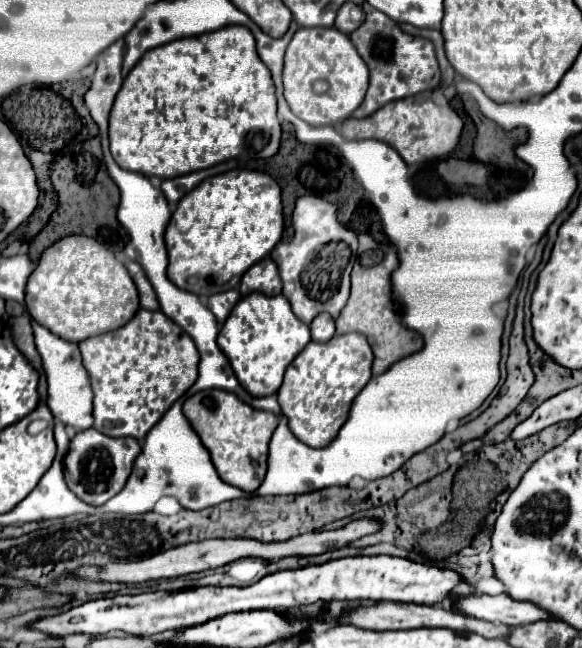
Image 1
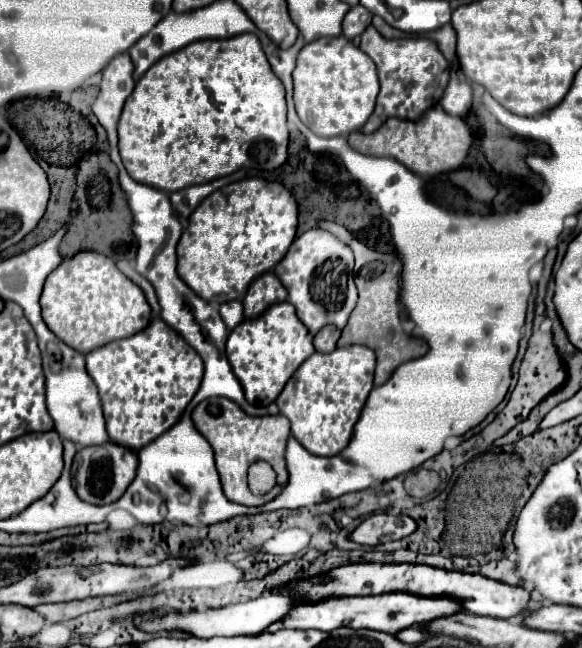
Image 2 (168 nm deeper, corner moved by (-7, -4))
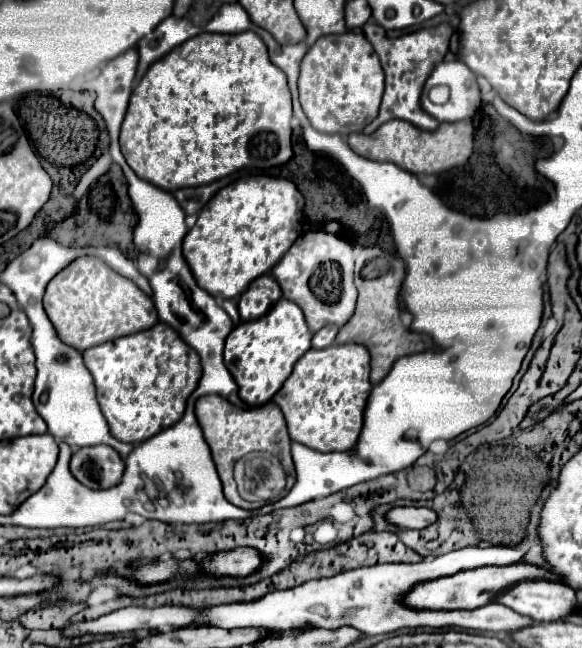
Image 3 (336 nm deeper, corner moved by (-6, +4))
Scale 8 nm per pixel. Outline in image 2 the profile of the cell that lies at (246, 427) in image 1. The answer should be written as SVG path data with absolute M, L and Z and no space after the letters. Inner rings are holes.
M208 398L194 408L192 420L196 430L210 442L214 450L216 468L228 500L244 506L262 506L268 502L268 498L274 498L288 482L284 450L286 450L286 440L290 436L290 422L282 414L248 416L236 402L228 398ZM258 460L266 460L276 472L276 486L268 494L254 494L248 486L248 468Z

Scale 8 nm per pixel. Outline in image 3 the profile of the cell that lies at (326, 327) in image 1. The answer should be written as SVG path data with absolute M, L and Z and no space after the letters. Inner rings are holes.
M325 326L319 332L315 332L313 334L313 348L327 348L327 346L331 346L335 342L337 332L339 332L337 326Z

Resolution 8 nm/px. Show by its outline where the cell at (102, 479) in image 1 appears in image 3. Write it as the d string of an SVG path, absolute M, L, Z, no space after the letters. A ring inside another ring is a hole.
M107 446L79 448L71 458L71 474L87 488L101 490L119 484L125 464L121 456Z

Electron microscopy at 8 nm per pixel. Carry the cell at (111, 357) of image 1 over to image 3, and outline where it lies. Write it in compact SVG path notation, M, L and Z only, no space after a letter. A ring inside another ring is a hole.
M163 322L149 330L93 346L83 352L83 360L95 380L97 400L111 434L129 444L145 442L179 422L187 398L201 378L199 354Z

